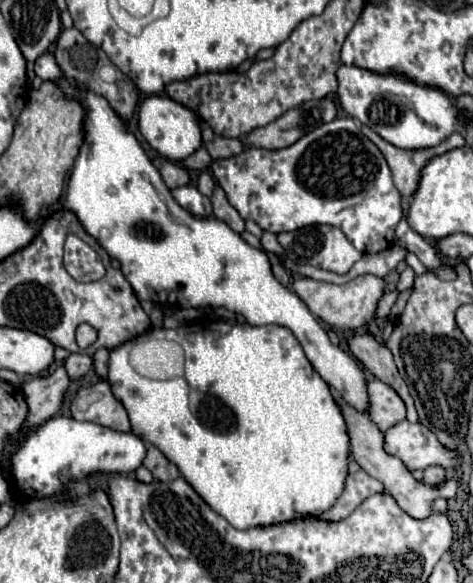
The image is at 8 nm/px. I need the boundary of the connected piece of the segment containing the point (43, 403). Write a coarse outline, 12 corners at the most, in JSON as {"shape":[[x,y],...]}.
{"shape":[[63,365],[23,385],[25,431],[61,409],[71,379]]}

